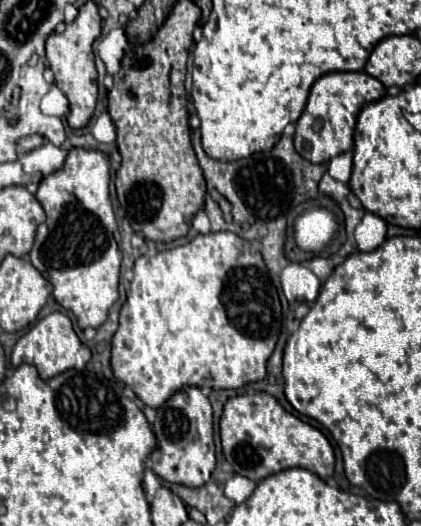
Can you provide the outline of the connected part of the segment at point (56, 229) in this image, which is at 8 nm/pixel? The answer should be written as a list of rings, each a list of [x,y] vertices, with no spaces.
[[[73,148],[61,170],[43,178],[37,190],[37,200],[41,202],[47,220],[37,228],[37,238],[31,250],[31,264],[47,276],[53,284],[55,300],[71,310],[77,318],[79,328],[99,328],[109,314],[109,308],[119,298],[119,266],[121,266],[121,250],[115,234],[119,234],[119,226],[115,222],[113,206],[109,200],[109,158],[99,150],[83,150]]]

